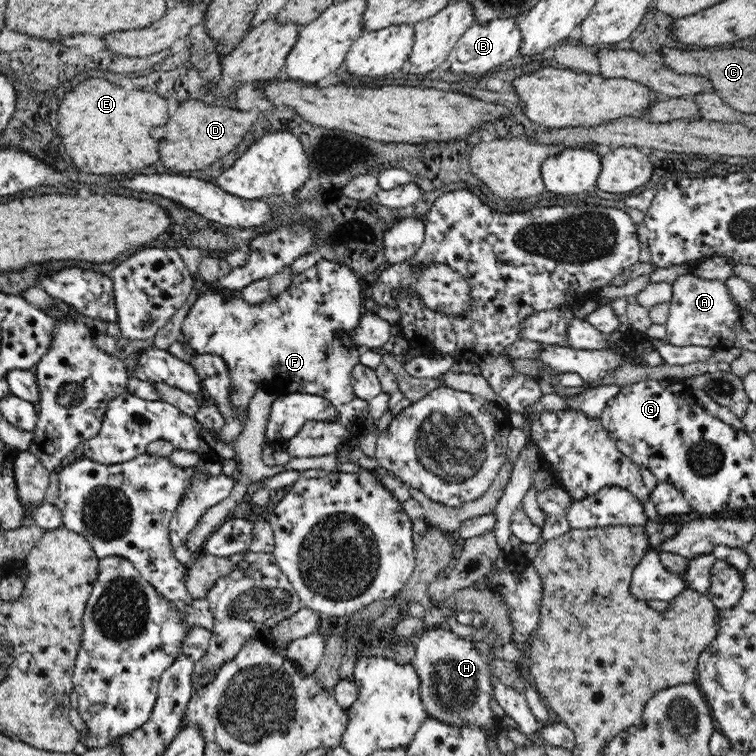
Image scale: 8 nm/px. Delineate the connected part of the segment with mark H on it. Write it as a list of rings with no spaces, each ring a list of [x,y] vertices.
[[[441,625],[425,629],[420,635],[418,643],[415,645],[414,658],[411,664],[420,679],[420,696],[427,718],[432,718],[449,726],[457,726],[457,728],[484,730],[489,743],[490,735],[493,733],[489,730],[491,722],[495,722],[498,718],[492,713],[490,707],[492,700],[496,699],[494,680],[498,678],[494,674],[494,669],[492,669],[486,654],[482,654],[474,646],[474,642],[470,642],[470,640],[454,633],[446,625]]]

